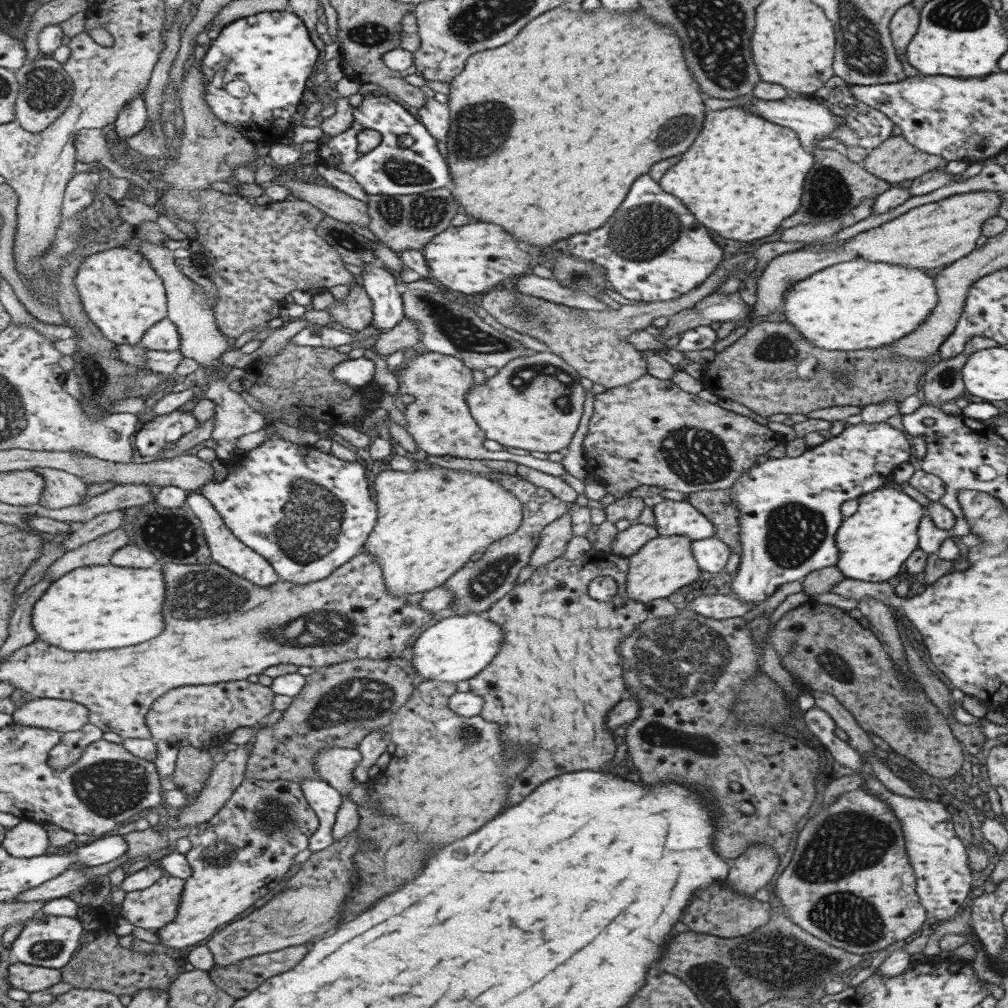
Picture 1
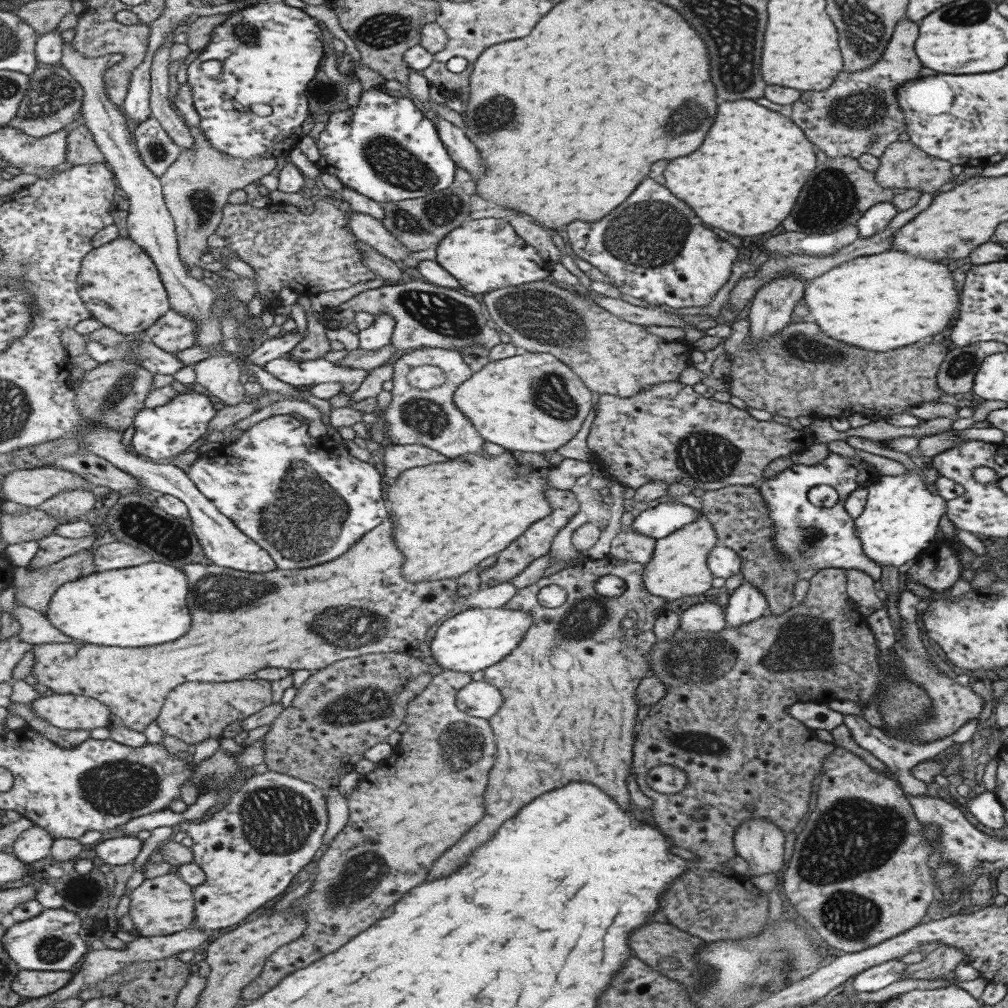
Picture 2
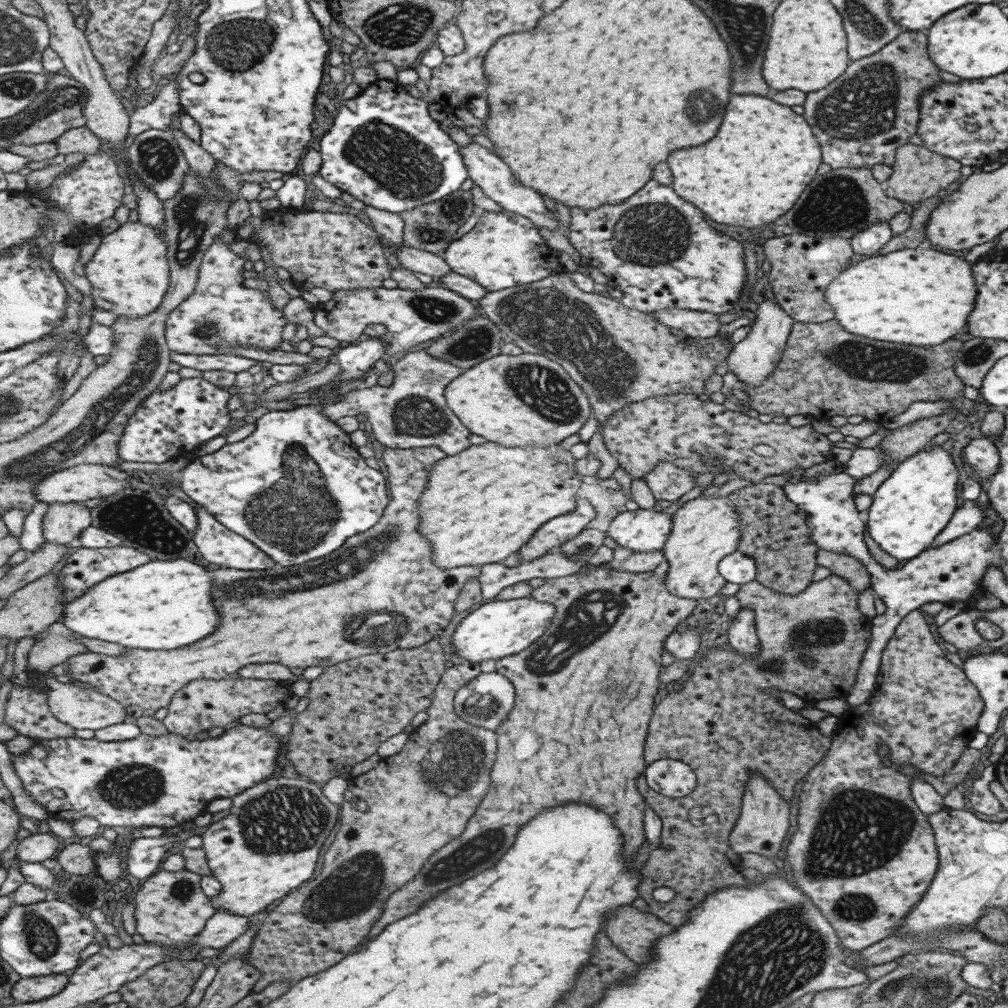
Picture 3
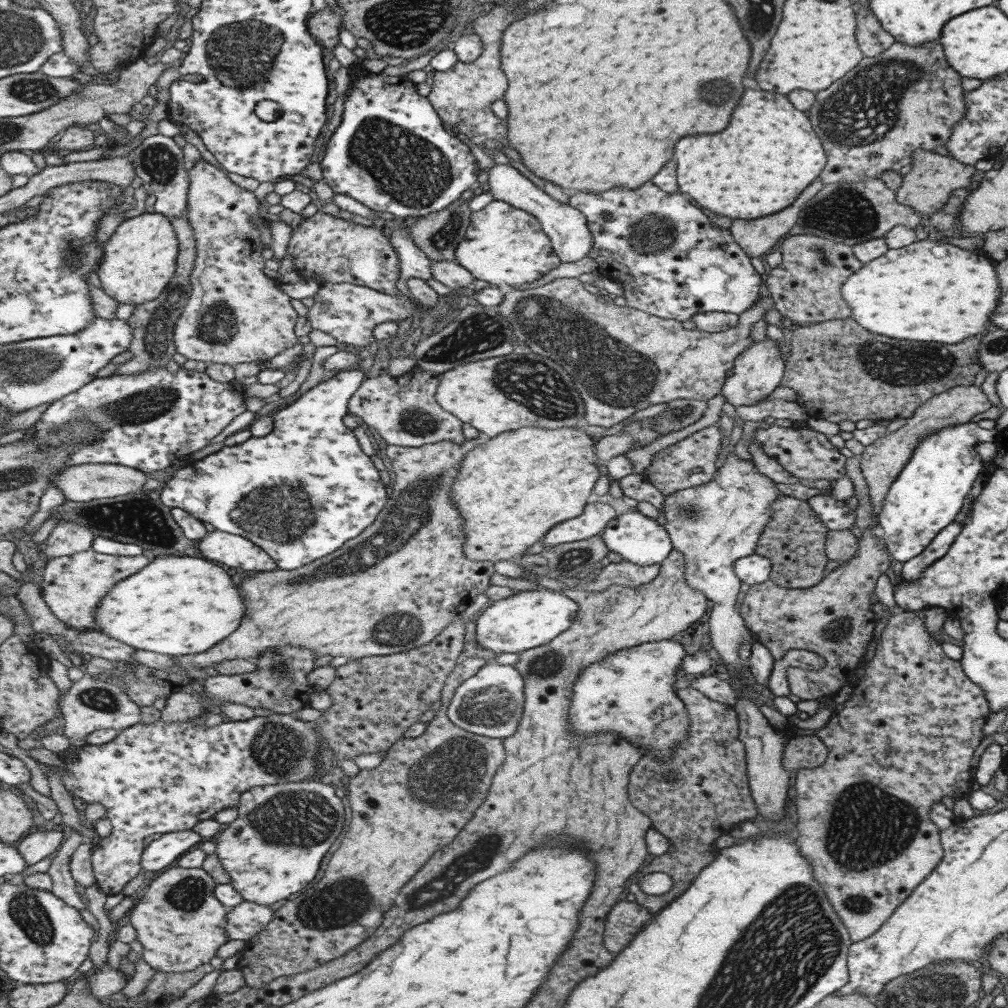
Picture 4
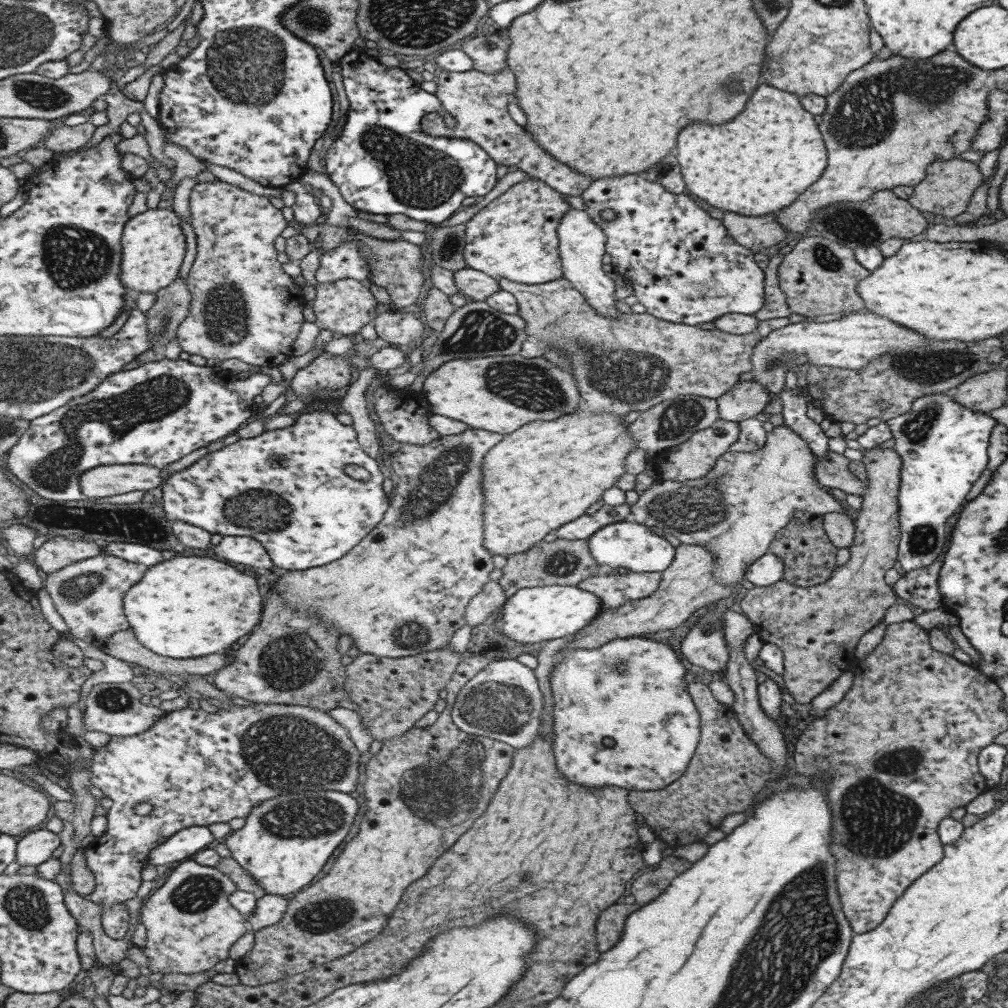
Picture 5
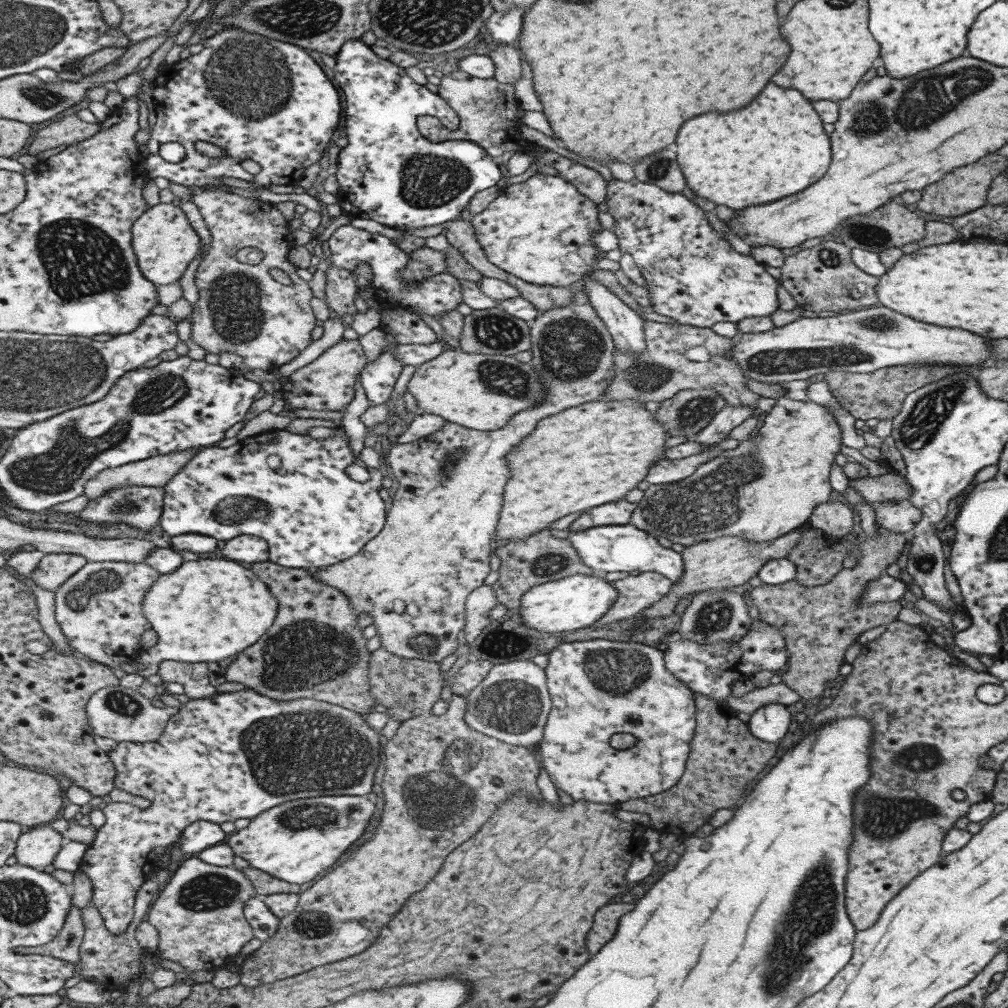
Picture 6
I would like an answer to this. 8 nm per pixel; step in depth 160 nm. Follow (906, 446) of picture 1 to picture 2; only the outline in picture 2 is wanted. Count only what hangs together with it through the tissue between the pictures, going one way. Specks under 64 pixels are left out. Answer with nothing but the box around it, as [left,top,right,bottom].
[723,451,881,630]

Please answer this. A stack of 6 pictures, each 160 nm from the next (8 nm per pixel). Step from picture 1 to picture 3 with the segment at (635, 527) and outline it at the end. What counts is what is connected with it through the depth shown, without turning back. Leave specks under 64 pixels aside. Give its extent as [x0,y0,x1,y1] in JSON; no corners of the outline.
[605,546,663,573]

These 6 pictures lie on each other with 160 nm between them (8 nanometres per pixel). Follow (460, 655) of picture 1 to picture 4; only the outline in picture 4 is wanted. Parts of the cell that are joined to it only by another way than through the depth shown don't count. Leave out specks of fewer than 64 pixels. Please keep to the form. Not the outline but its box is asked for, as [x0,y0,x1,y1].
[474,588,577,652]

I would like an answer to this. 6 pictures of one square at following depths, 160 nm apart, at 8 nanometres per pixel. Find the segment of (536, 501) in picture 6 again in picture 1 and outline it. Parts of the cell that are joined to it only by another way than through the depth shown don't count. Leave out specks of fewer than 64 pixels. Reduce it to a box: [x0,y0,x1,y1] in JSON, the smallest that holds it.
[361,468,522,596]

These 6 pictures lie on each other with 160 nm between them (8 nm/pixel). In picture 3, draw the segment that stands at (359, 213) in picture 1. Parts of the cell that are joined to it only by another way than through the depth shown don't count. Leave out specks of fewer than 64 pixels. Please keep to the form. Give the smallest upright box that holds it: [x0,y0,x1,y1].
[394,245,452,278]

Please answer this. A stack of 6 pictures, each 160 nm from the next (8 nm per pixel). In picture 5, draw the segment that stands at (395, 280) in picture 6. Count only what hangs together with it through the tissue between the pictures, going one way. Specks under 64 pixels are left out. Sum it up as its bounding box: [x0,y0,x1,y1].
[315,240,370,284]

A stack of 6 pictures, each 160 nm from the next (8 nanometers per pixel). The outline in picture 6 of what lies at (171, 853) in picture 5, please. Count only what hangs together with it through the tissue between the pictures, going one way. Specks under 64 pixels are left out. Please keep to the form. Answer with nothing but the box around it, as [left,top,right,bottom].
[179,820,229,854]

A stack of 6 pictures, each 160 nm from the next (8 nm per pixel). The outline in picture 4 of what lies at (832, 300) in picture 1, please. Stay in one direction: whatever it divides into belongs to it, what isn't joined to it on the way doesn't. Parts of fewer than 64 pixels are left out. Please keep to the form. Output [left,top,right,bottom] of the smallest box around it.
[840,235,998,344]

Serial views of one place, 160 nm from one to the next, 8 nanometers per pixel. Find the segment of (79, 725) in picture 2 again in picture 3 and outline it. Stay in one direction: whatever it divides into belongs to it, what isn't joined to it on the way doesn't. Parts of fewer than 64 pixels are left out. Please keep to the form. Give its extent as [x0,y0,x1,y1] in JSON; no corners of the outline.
[46,678,129,731]

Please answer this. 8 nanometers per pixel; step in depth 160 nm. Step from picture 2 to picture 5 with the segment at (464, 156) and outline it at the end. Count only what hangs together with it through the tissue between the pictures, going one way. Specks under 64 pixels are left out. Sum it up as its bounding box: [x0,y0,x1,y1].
[555,209,621,319]

